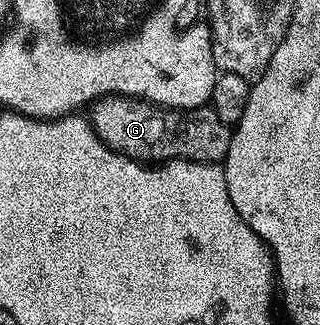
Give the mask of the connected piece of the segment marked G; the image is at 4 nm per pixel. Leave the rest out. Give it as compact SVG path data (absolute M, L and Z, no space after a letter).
M130 94L103 95L101 99L94 100L89 104L88 118L90 126L105 147L110 147L117 155L136 159L143 165L161 165L172 159L190 159L194 163L222 163L228 153L232 134L231 124L220 121L214 108L209 105L180 111L176 107L162 107L158 103L137 99Z

